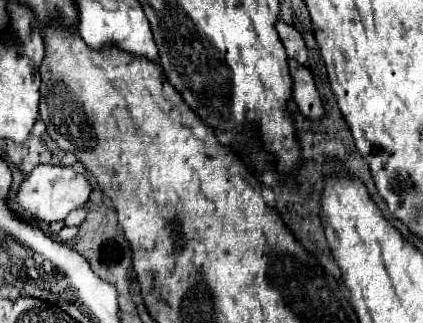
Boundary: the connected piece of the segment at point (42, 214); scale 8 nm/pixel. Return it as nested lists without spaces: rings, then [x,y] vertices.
[[[37,165],[31,175],[23,181],[23,185],[17,191],[17,203],[35,219],[53,223],[59,219],[65,219],[73,209],[83,207],[89,201],[93,187],[89,179],[85,177],[85,171],[81,167],[61,167],[61,165]]]

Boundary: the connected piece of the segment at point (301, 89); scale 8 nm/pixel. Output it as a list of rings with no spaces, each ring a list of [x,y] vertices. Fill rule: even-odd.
[[[289,59],[289,71],[291,71],[291,79],[293,79],[293,101],[295,105],[301,109],[301,113],[309,119],[319,119],[323,117],[323,107],[321,107],[321,99],[313,81],[313,75],[309,71],[309,67],[299,65],[297,61]]]

